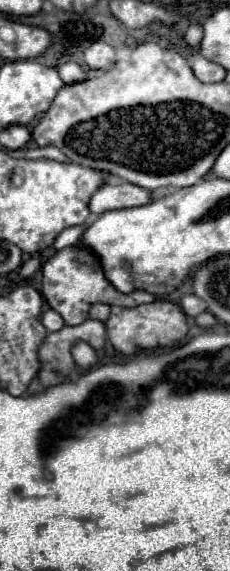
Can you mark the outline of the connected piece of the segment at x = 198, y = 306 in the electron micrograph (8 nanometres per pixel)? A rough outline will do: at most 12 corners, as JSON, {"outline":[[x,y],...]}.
{"outline":[[196,295],[182,299],[182,311],[190,317],[206,311],[206,303]]}

